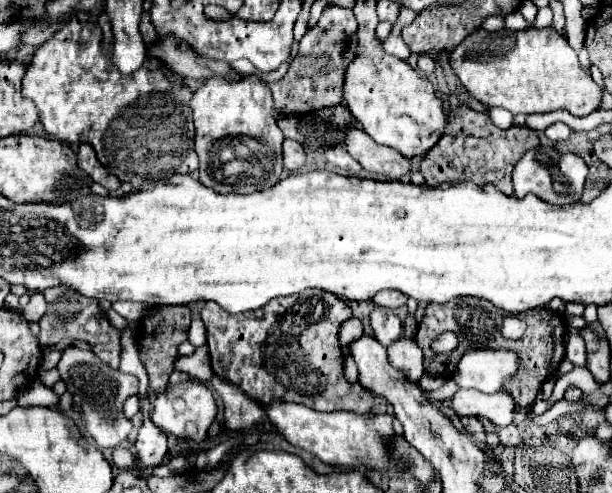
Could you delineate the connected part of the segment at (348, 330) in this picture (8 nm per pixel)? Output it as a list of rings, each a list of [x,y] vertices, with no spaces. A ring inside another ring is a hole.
[[[350,318],[350,320],[346,320],[346,322],[340,326],[340,340],[352,342],[352,340],[360,338],[362,332],[364,332],[364,328],[362,328],[360,320],[358,320],[358,318]]]

